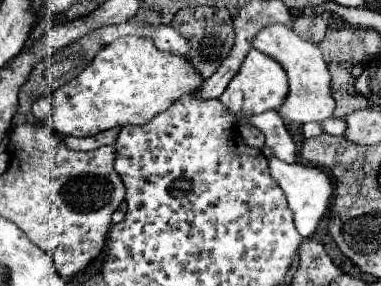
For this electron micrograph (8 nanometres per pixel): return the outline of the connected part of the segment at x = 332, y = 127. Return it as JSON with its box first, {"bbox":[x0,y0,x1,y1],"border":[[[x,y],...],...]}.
{"bbox":[320,118,344,136],"border":[[[332,118],[332,120],[324,120],[320,126],[322,126],[324,132],[328,132],[328,134],[336,134],[336,136],[340,136],[342,130],[344,130],[344,122],[342,122],[340,118],[338,118],[338,120],[336,120],[336,118]]]}

